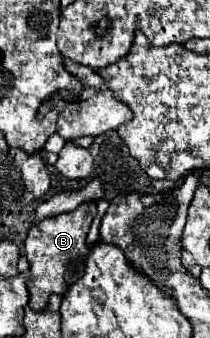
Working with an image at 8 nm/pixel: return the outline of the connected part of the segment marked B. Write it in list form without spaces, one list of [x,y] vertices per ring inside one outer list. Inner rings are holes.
[[[84,203],[76,211],[70,213],[60,213],[56,217],[48,217],[38,221],[36,225],[30,227],[28,237],[24,241],[24,253],[30,263],[30,281],[28,281],[28,291],[30,291],[30,307],[32,309],[42,309],[48,305],[48,297],[52,293],[64,295],[68,285],[79,279],[84,274],[82,263],[88,253],[88,247],[84,249],[84,235],[88,235],[88,229],[92,225],[92,219],[96,215],[96,203]],[[68,265],[74,265],[76,270],[70,281],[66,280]]]

